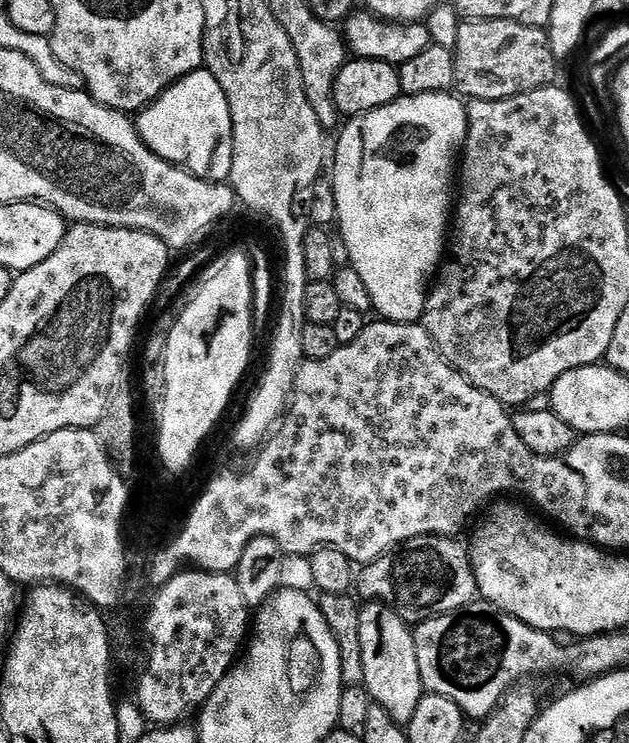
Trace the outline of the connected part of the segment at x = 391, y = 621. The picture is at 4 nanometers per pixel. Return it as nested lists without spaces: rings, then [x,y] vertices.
[[[368,602],[360,608],[358,638],[362,642],[363,687],[374,704],[380,704],[394,722],[408,725],[418,710],[418,702],[426,695],[422,674],[418,670],[418,650],[414,646],[413,629],[388,604]]]

